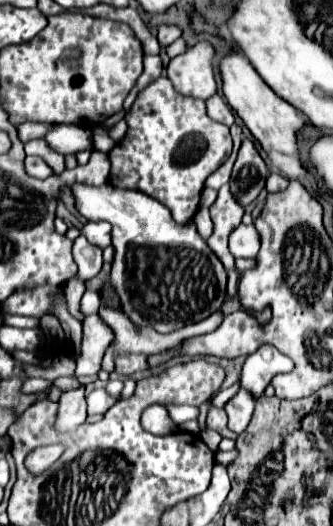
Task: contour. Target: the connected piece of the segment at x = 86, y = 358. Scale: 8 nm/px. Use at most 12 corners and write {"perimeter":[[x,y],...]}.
{"perimeter":[[97,316],[83,320],[75,376],[95,376],[111,340]]}

